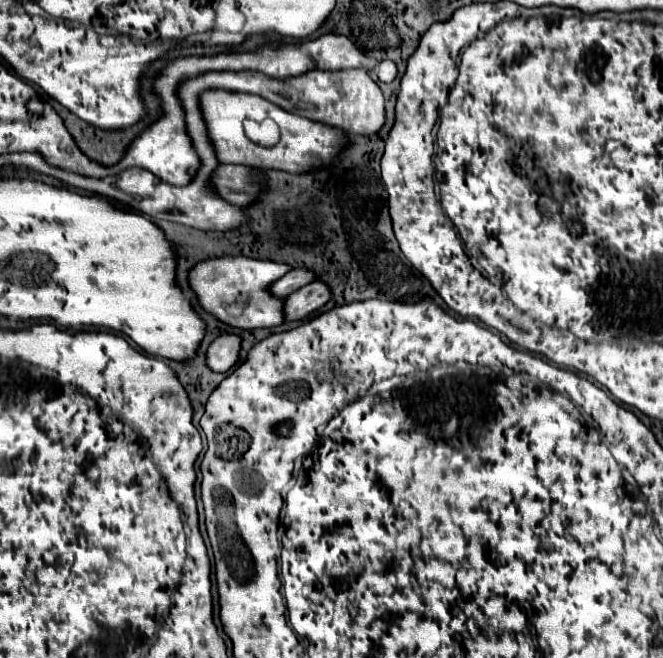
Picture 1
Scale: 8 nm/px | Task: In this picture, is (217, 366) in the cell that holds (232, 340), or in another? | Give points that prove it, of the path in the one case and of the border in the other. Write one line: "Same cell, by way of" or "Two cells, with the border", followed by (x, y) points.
Same cell, by way of (225, 355)

